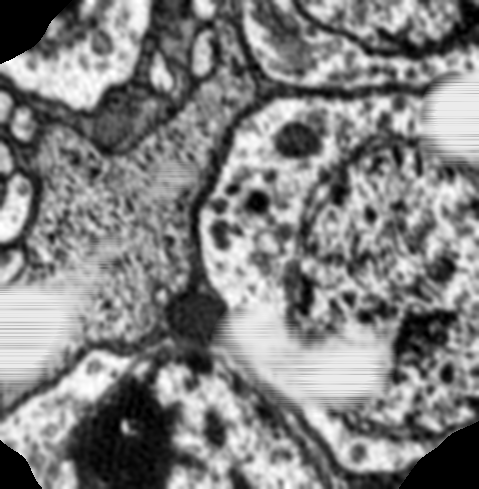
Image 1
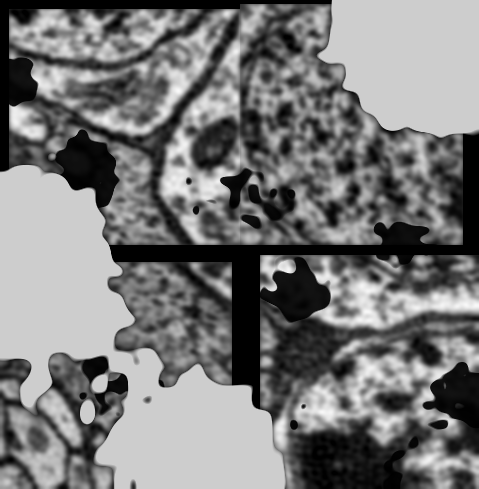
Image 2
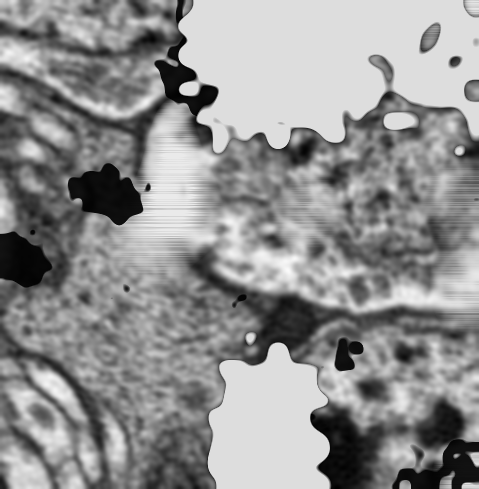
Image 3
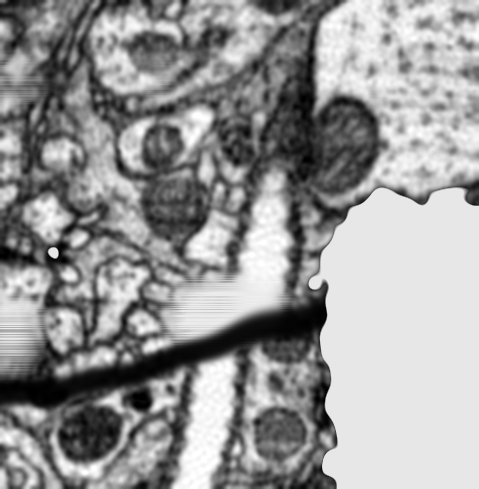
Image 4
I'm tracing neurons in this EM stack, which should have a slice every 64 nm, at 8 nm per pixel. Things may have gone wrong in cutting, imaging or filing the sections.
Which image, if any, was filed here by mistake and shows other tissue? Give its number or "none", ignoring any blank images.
4

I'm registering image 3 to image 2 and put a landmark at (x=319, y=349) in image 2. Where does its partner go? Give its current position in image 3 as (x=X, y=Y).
(x=301, y=328)

